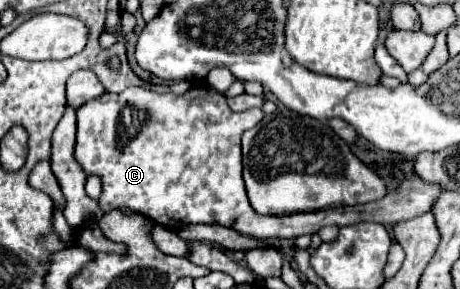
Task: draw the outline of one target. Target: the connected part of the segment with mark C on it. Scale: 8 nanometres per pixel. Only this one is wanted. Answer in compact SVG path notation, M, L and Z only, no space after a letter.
M139 86L127 88L119 94L105 92L103 96L83 104L79 108L79 138L75 146L77 162L87 174L97 174L103 180L103 194L99 206L103 212L113 208L129 208L137 214L145 214L155 224L165 226L167 230L179 232L187 224L221 224L237 230L239 234L269 240L269 238L297 238L301 234L319 232L327 224L349 226L363 220L391 226L395 222L411 220L415 216L433 212L433 206L443 192L441 184L423 182L421 178L411 178L403 182L395 192L389 192L385 198L359 206L337 206L317 212L297 212L289 216L259 216L249 200L241 178L241 134L247 128L253 128L261 122L263 110L251 108L241 114L229 110L225 96L221 96L211 86L187 90L183 96L175 94L157 94Z

